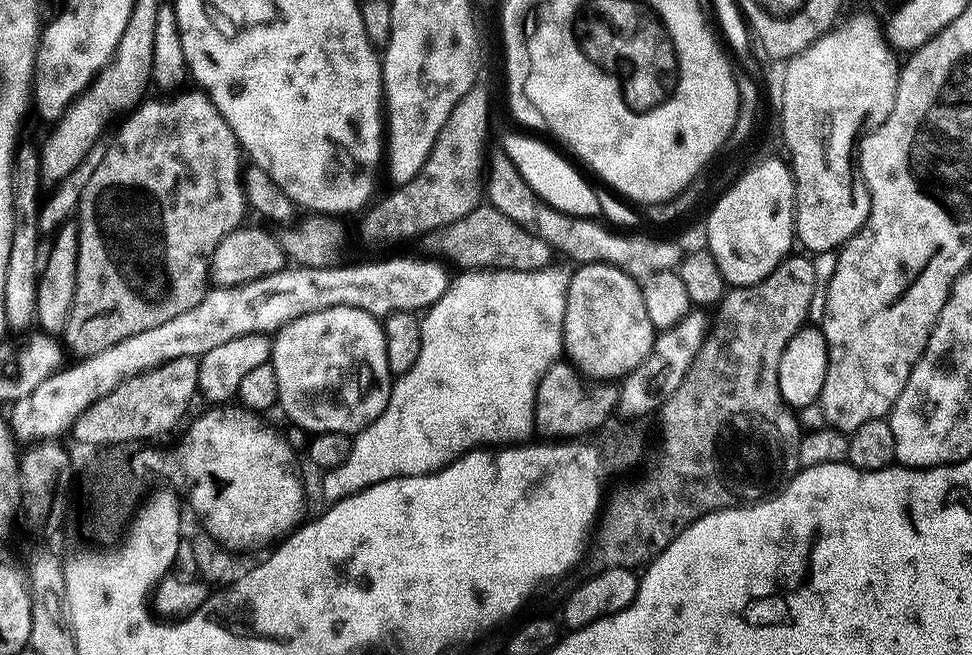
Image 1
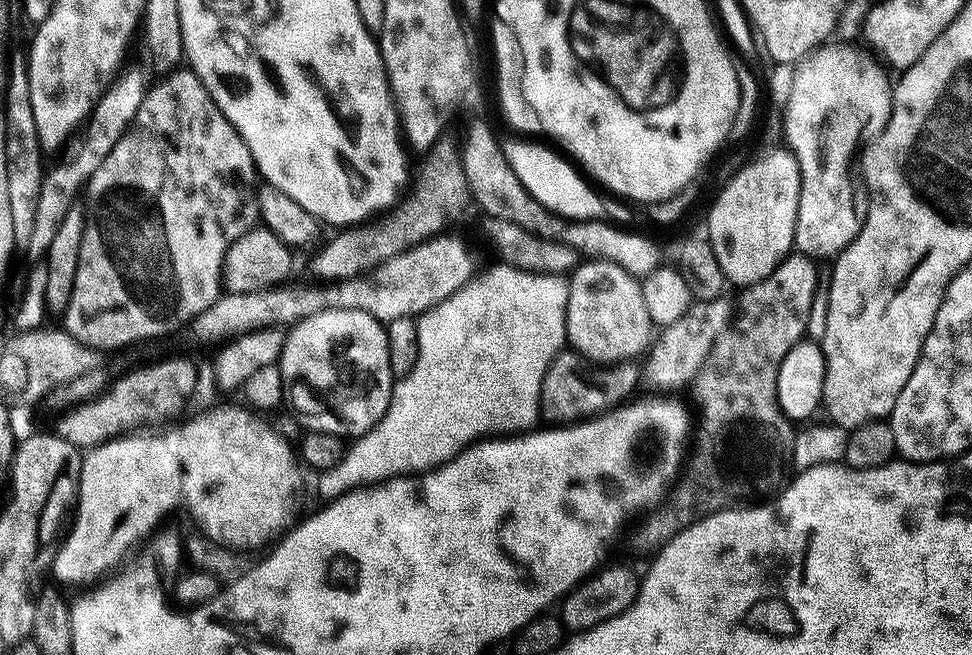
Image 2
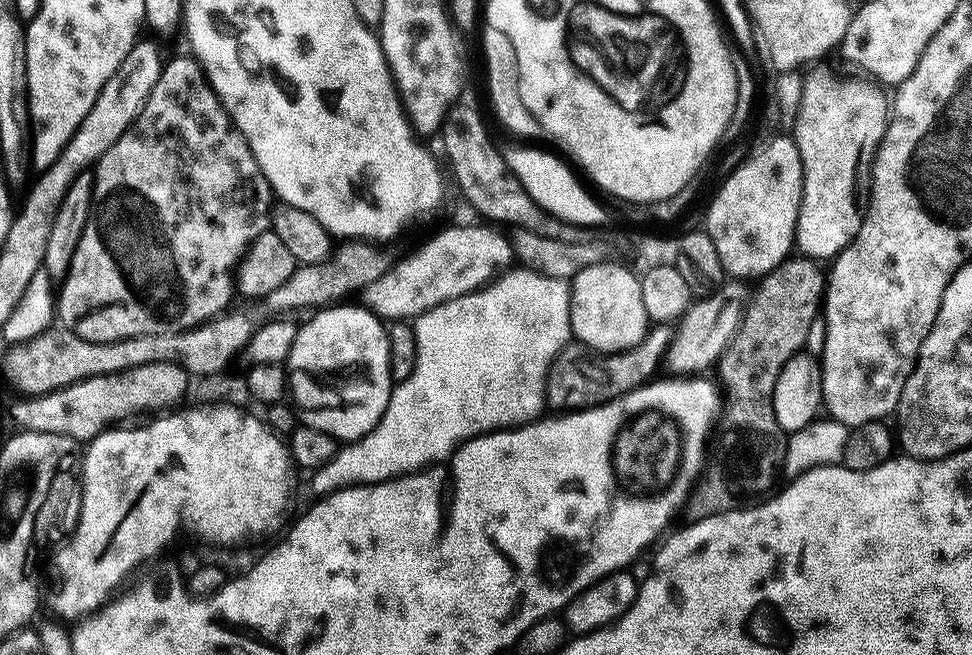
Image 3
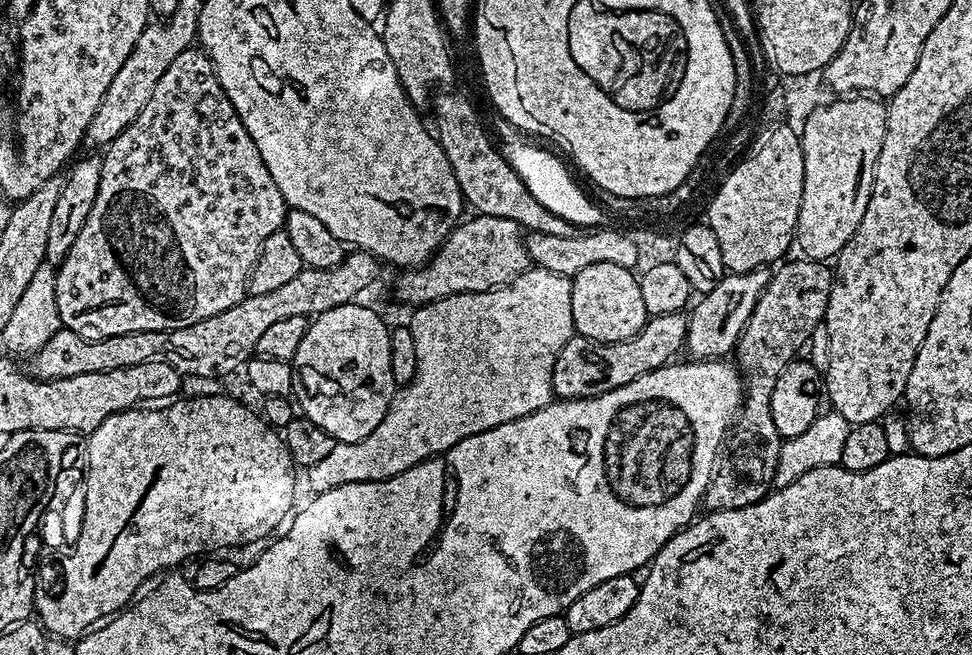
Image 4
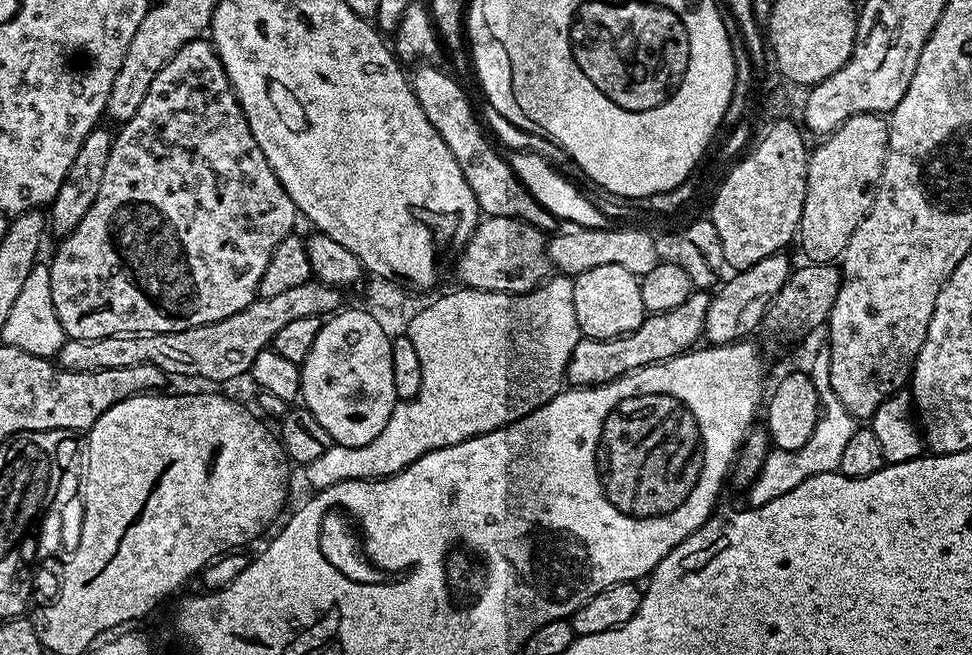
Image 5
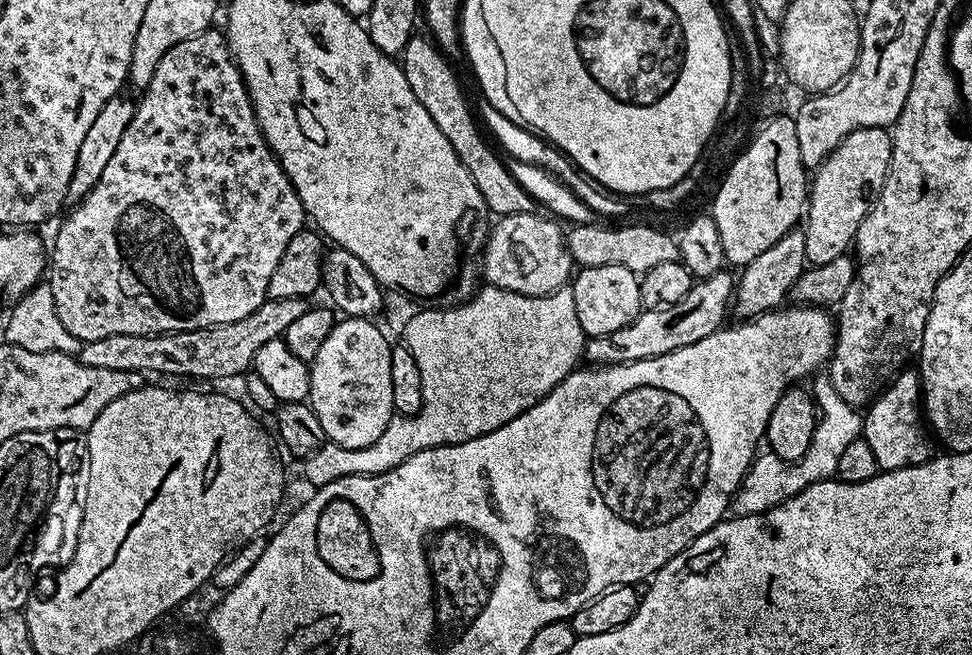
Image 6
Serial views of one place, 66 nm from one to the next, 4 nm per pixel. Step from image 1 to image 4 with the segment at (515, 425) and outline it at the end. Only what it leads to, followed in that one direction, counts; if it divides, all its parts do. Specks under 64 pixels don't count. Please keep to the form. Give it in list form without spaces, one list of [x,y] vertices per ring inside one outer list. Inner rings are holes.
[[[533,267],[531,270],[522,273],[518,279],[511,284],[504,284],[500,288],[493,288],[491,292],[463,292],[457,296],[447,296],[441,300],[435,300],[433,304],[426,304],[415,309],[416,312],[410,321],[410,327],[414,334],[414,346],[418,350],[418,370],[412,383],[401,387],[392,397],[392,405],[386,410],[382,422],[370,430],[366,438],[362,438],[353,444],[342,444],[337,442],[334,450],[330,450],[330,455],[324,461],[318,462],[318,466],[307,469],[308,484],[313,489],[313,493],[319,494],[326,490],[334,490],[338,486],[347,484],[357,484],[358,482],[370,482],[371,480],[388,480],[391,476],[402,474],[410,470],[416,464],[423,464],[426,460],[439,457],[448,452],[458,442],[462,442],[468,436],[482,434],[486,430],[494,430],[506,422],[514,422],[518,418],[526,418],[534,414],[539,408],[544,408],[547,404],[553,403],[552,395],[552,371],[554,362],[566,346],[566,342],[573,336],[572,326],[572,281],[569,277],[559,276],[553,272],[548,272],[544,268]]]

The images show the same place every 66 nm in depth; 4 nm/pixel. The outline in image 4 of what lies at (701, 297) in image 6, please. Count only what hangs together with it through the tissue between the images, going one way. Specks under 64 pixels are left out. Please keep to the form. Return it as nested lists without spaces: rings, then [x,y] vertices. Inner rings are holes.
[[[675,312],[651,317],[637,336],[618,344],[600,344],[597,340],[573,334],[554,362],[552,395],[560,400],[589,400],[591,396],[601,396],[612,388],[626,386],[647,372],[665,367],[675,357],[672,355],[684,348],[687,333],[687,315]]]

